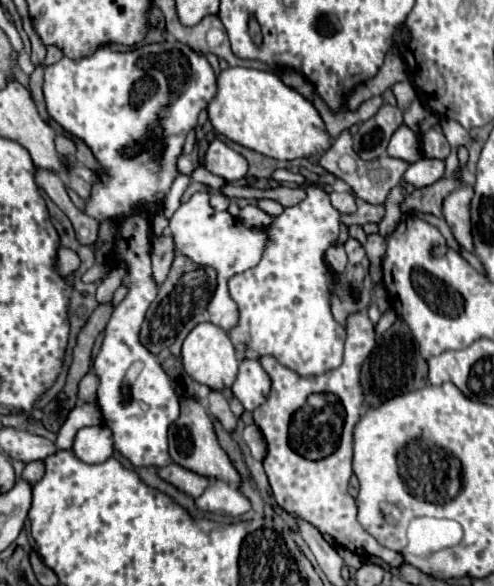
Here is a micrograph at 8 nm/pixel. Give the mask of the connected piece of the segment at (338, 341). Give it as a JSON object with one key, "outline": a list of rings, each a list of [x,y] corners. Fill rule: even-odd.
{"outline":[[[275,170],[271,178],[296,183],[307,196],[297,206],[285,208],[265,228],[269,238],[259,264],[231,278],[229,292],[239,308],[239,322],[229,330],[229,338],[241,358],[273,356],[299,376],[319,376],[343,362],[345,328],[331,316],[329,266],[325,262],[325,250],[339,236],[339,212],[331,206],[329,194],[301,174]]]}

